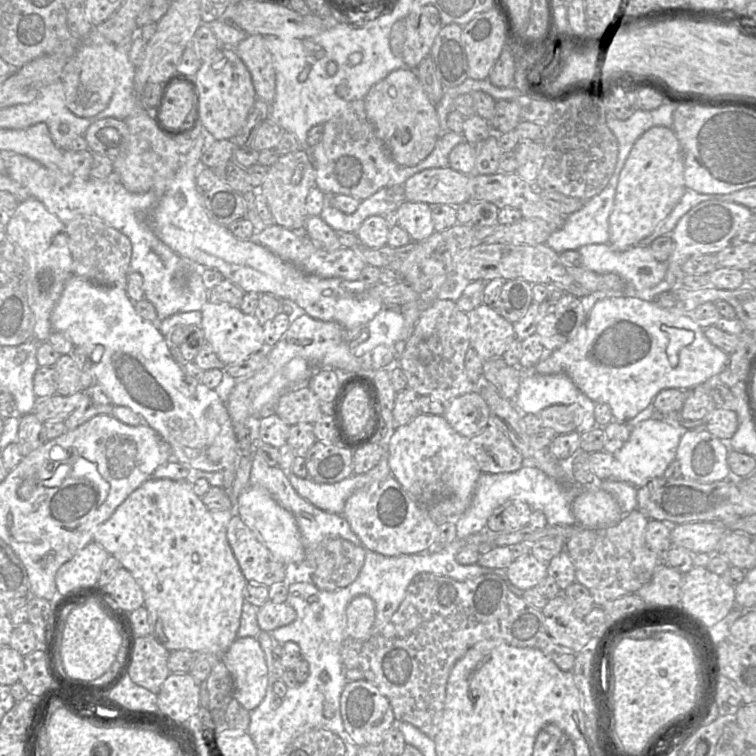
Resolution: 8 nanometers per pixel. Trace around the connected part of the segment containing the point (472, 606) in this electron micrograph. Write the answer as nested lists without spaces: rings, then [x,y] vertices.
[[[420,573],[409,583],[404,599],[386,626],[364,642],[359,669],[366,681],[378,688],[390,702],[396,721],[410,723],[433,739],[443,717],[446,686],[455,663],[476,643],[493,640],[519,648],[536,648],[561,670],[571,672],[577,653],[556,644],[548,634],[541,610],[517,597],[507,588],[507,580],[495,574],[456,581],[447,576]]]

